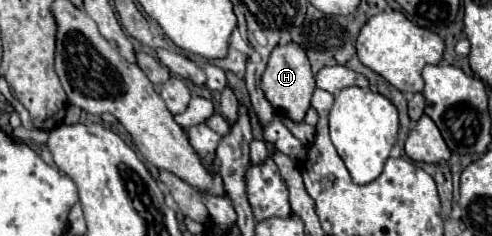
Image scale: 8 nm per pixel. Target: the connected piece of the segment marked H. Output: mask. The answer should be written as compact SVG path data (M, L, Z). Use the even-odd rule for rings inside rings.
M296 43L274 47L274 51L270 53L266 71L262 75L262 91L264 91L266 99L270 101L270 105L278 113L284 113L292 121L300 123L300 121L304 121L304 115L310 109L310 99L312 99L314 89L316 89L314 75L310 71L310 63L308 63L308 57L304 55L304 51L300 51L300 47L296 47Z

